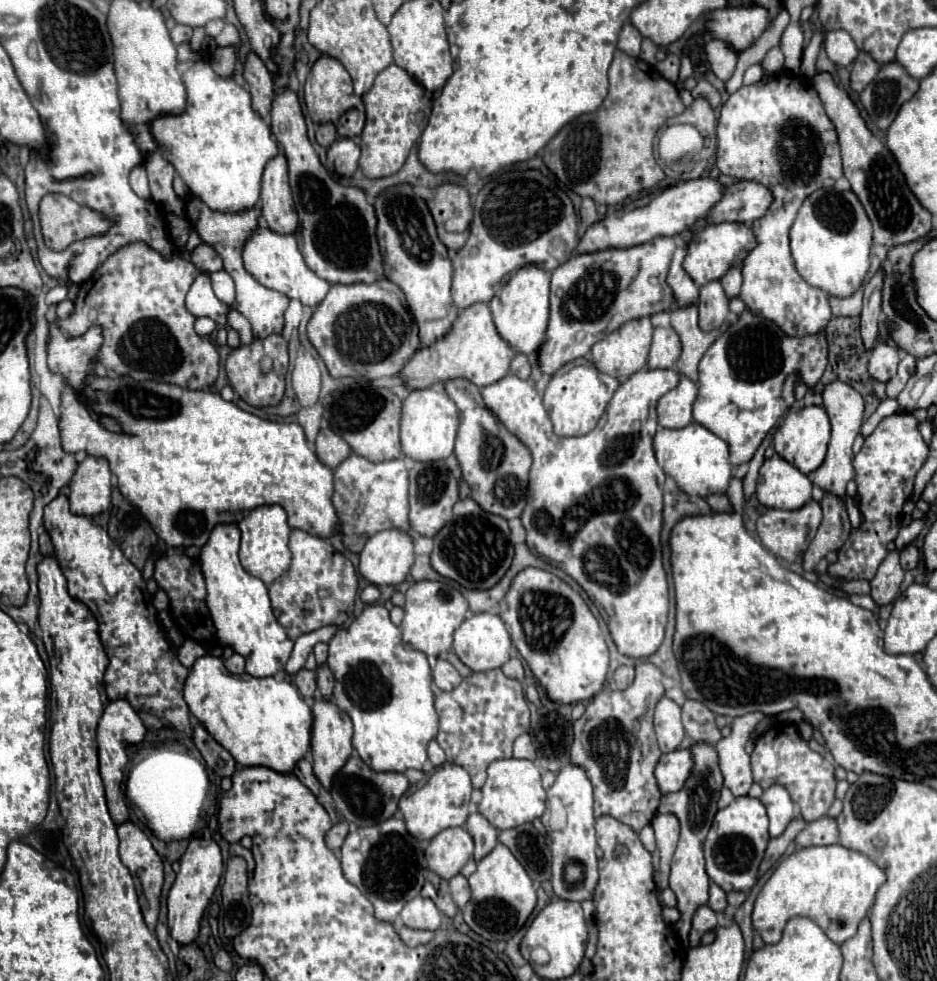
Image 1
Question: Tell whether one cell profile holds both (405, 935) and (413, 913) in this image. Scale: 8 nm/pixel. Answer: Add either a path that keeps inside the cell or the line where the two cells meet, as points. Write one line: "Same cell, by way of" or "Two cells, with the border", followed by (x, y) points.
Two cells, with the border (401, 925), (412, 929), (430, 930), (435, 932)

